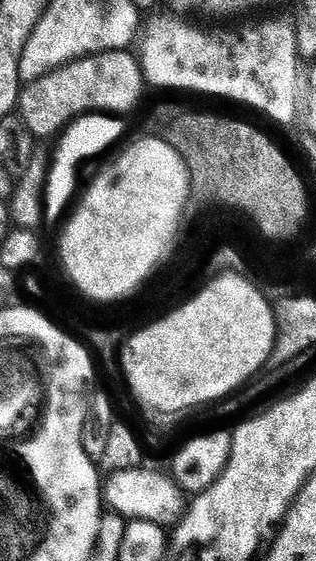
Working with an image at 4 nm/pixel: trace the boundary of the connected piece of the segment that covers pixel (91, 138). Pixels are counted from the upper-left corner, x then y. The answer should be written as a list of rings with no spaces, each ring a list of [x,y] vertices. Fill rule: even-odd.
[[[86,114],[78,118],[76,122],[72,123],[72,125],[60,135],[59,141],[61,141],[61,143],[57,146],[57,155],[55,153],[52,155],[49,168],[49,182],[45,185],[46,223],[51,224],[51,222],[57,221],[57,223],[60,223],[62,221],[63,215],[70,209],[71,203],[78,193],[77,169],[80,168],[81,162],[87,161],[88,158],[97,158],[104,150],[111,149],[112,146],[124,136],[125,121],[126,119],[121,116]],[[69,201],[71,201],[70,206]],[[61,213],[63,213],[62,218]]]

